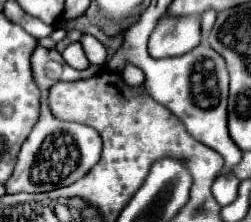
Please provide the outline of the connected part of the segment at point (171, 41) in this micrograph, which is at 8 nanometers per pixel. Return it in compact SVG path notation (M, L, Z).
M162 16L150 34L148 52L152 58L168 58L190 52L202 42L200 16Z

